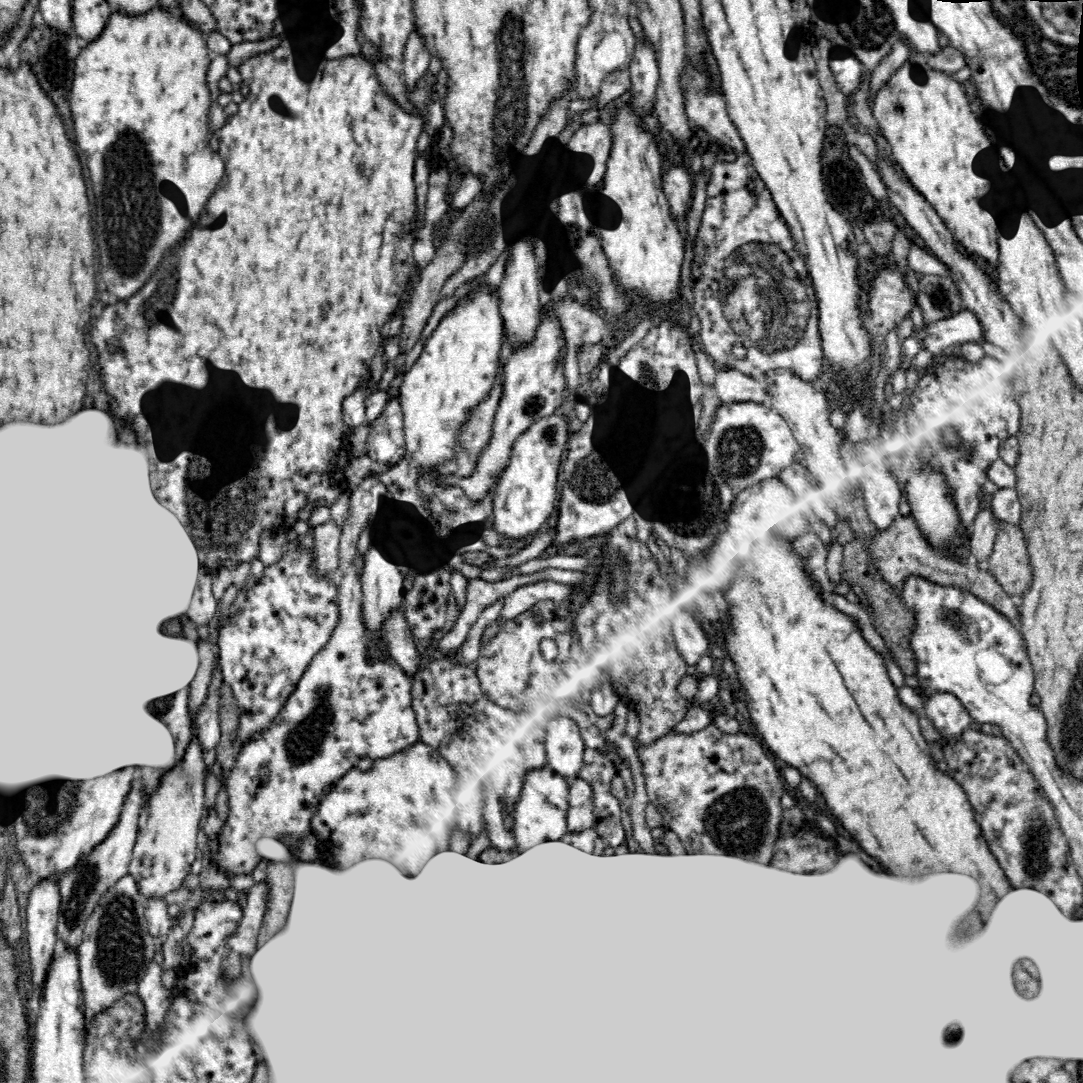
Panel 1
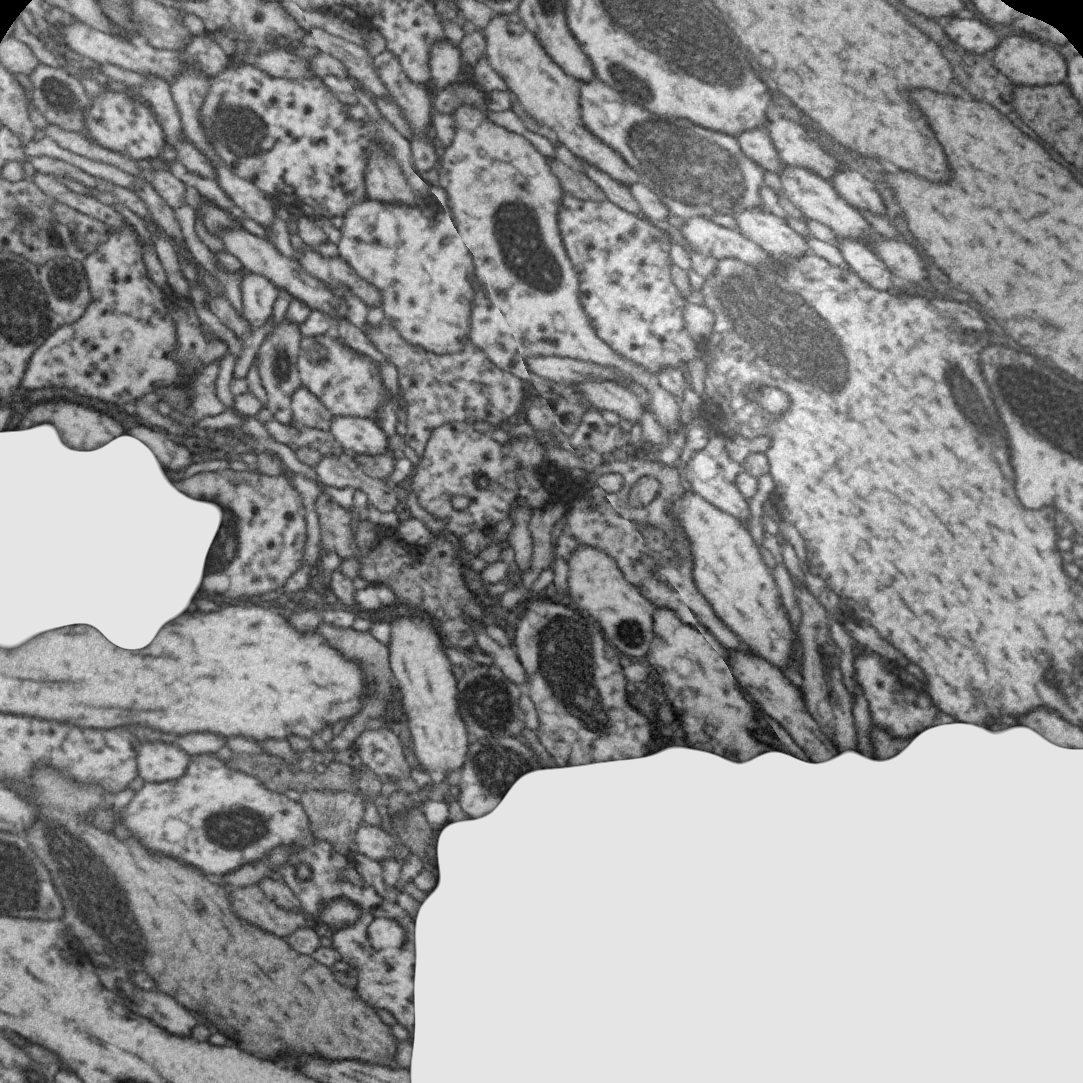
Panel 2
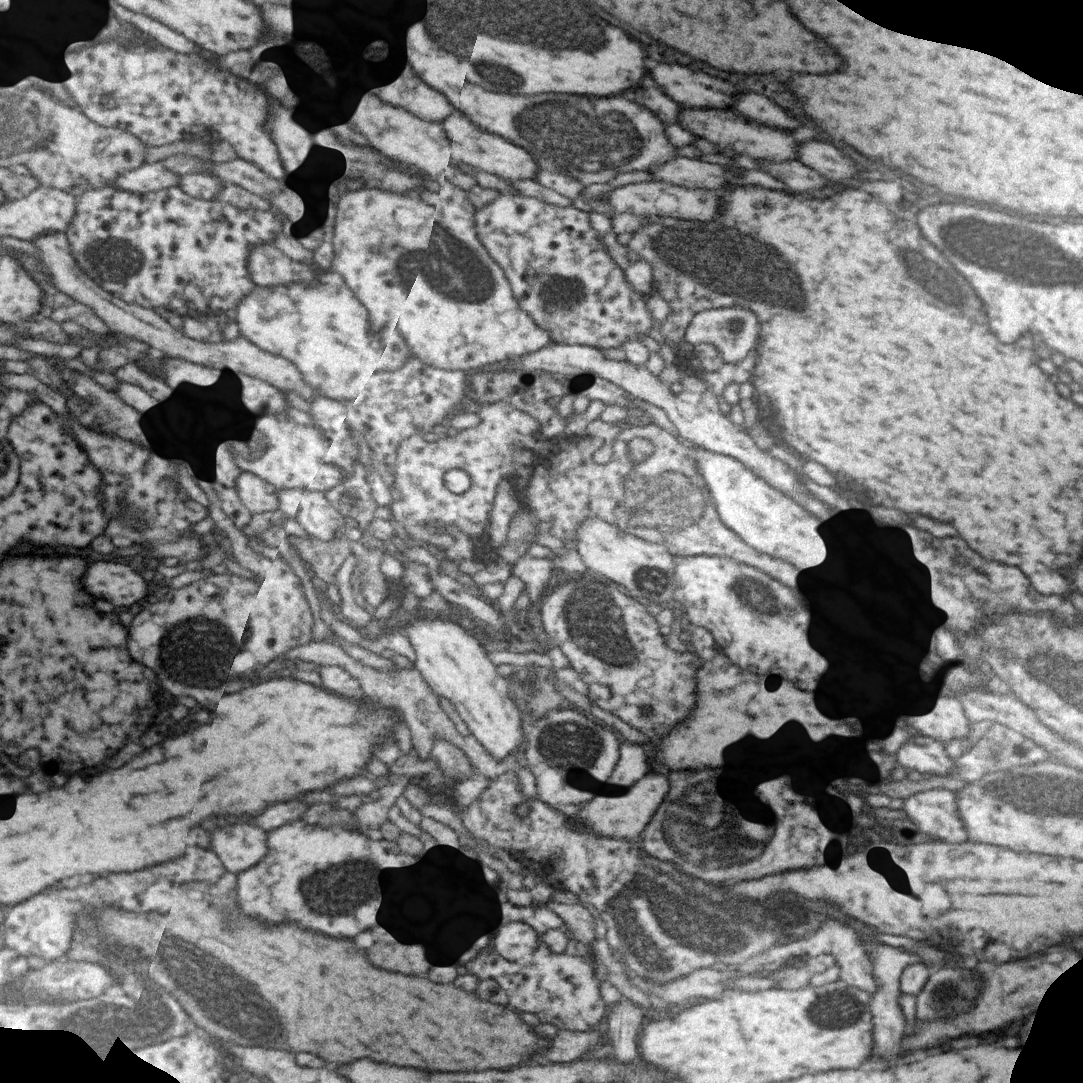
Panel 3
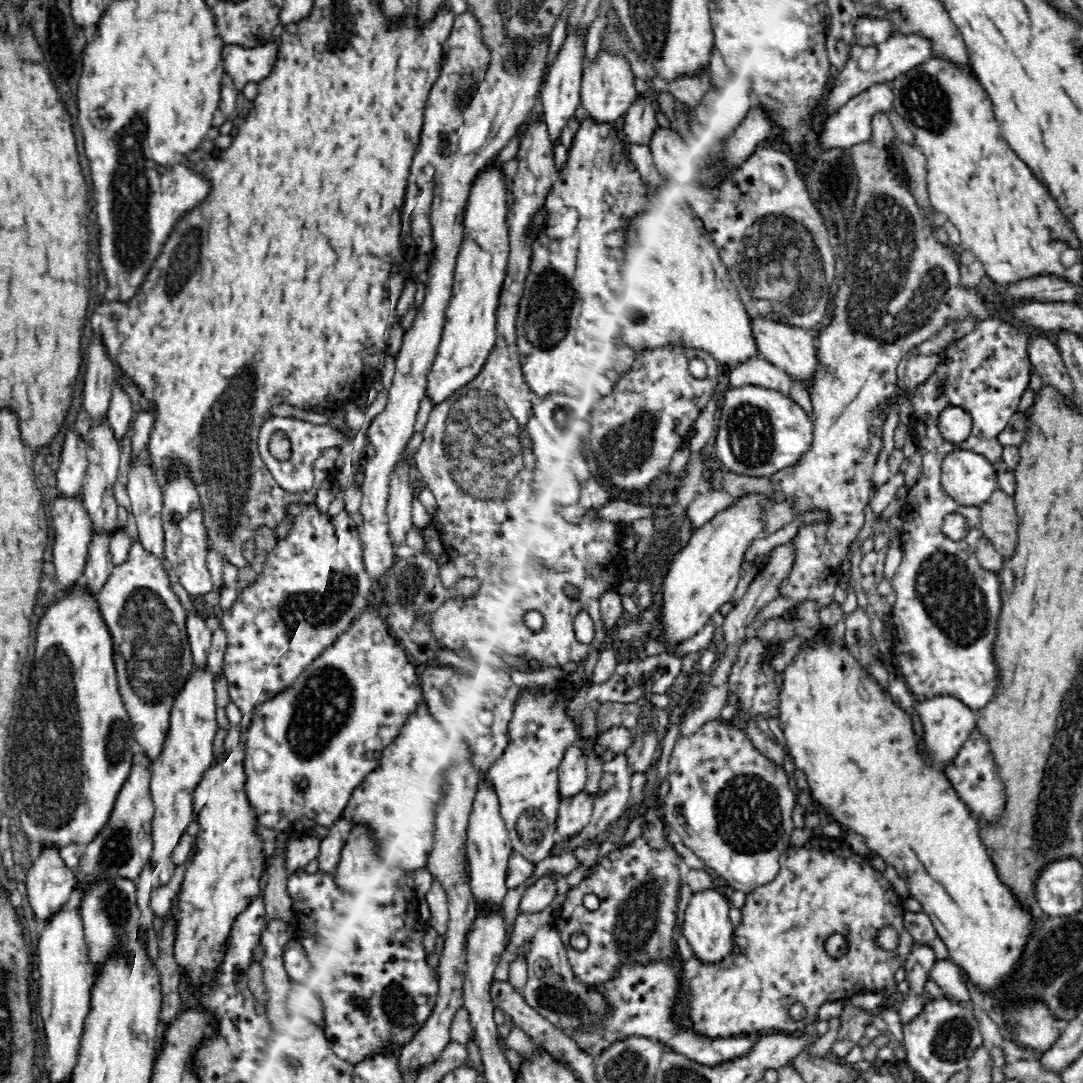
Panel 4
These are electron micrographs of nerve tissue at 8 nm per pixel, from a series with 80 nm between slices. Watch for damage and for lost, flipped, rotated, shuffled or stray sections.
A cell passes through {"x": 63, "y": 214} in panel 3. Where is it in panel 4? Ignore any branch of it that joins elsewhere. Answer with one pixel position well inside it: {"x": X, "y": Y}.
{"x": 378, "y": 1082}

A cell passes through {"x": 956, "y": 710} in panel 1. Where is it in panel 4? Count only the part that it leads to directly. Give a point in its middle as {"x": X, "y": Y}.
{"x": 945, "y": 725}

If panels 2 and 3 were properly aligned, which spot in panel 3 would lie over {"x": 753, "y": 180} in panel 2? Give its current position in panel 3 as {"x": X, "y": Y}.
{"x": 641, "y": 125}

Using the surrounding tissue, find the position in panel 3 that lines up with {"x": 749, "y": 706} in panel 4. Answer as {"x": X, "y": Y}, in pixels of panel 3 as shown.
{"x": 310, "y": 660}

